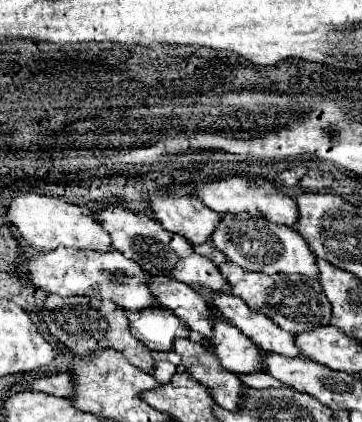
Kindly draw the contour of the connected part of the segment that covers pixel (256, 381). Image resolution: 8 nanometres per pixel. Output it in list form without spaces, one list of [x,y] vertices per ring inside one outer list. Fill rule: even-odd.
[[[247,374],[247,376],[239,376],[239,378],[245,380],[247,386],[253,386],[253,388],[285,388],[285,384],[277,382],[269,374]]]

